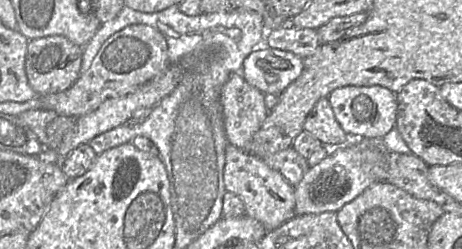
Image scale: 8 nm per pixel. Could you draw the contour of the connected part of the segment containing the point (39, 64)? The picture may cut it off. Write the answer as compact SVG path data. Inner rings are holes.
M61 35L29 40L25 61L28 82L37 96L58 93L70 88L81 75L83 48Z

